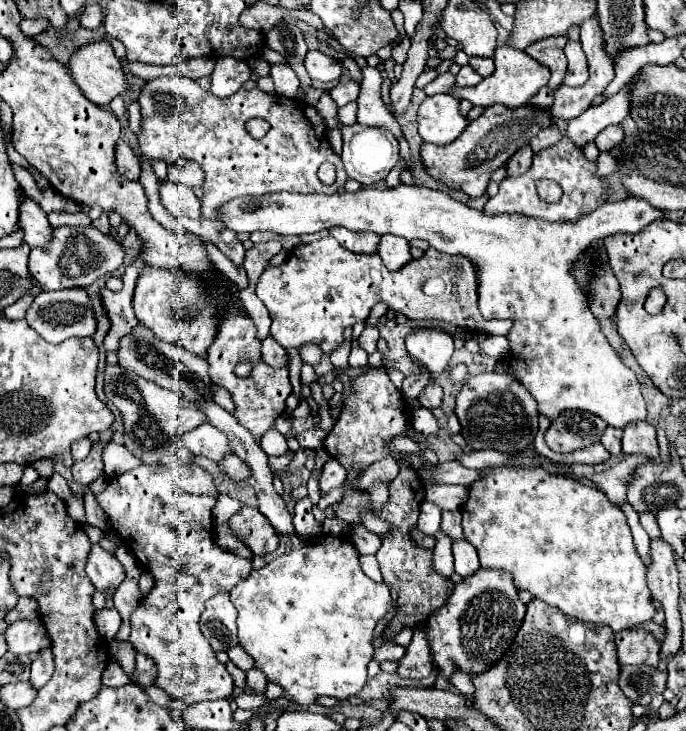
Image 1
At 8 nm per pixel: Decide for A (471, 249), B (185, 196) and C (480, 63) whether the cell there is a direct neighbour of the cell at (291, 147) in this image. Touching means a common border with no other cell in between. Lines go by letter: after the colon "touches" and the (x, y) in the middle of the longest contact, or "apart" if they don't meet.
A: touches (274, 193)
B: touches (200, 208)
C: apart

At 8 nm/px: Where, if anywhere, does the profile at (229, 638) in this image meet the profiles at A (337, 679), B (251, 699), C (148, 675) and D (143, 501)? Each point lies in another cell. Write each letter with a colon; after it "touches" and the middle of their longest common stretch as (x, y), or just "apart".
A: touches (236, 615)
B: apart
C: apart
D: touches (200, 617)

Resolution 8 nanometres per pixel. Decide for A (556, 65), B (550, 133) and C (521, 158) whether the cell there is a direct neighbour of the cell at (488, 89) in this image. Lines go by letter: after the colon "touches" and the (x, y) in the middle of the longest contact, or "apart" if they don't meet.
A: touches (540, 64)
B: apart
C: apart

